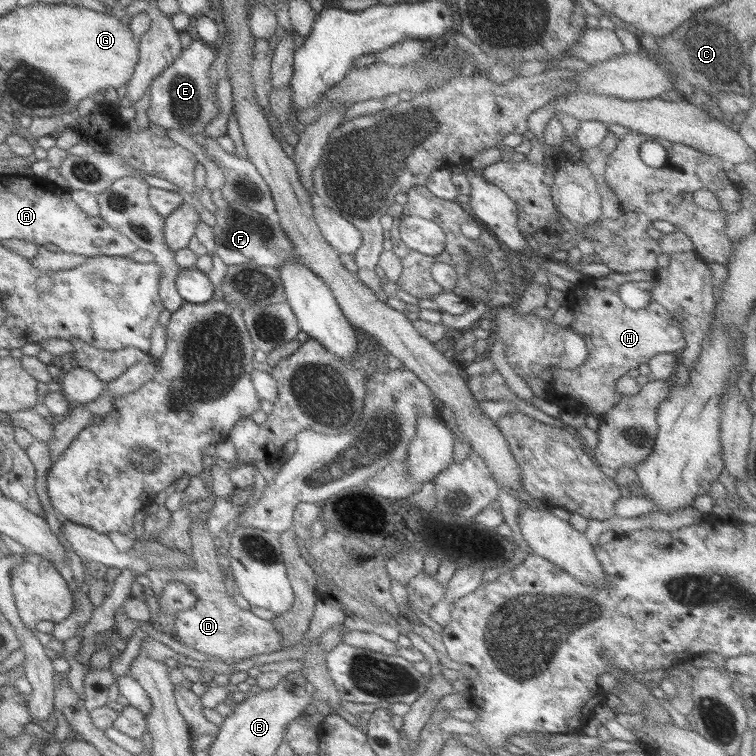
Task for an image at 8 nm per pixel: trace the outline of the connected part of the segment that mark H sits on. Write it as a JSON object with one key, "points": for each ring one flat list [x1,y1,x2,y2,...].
{"points":[[634,271,629,274,611,272,604,280,594,280,594,292,590,278,582,280,582,286,573,286,567,293,567,304,574,314,574,322,568,326,578,333,588,347,588,358,576,368,552,368,549,393,544,397,555,401,564,412,590,415,600,418,621,398,615,390,616,380,628,374,630,369,646,364,653,356,677,354,686,346,679,319,652,300,648,306,632,310,618,297,618,288,626,282,650,282,656,284,657,271]]}

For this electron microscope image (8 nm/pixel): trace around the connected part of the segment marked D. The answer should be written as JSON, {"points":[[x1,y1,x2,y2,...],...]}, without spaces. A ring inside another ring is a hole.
{"points":[[206,518,191,520,190,537,191,552,189,553,196,565,189,568,150,568,146,576,150,579,150,590,158,597,164,586,170,582,182,582,196,594,196,605,175,613,176,639,190,649,212,656,218,661,244,661,253,656,269,654,281,648,281,637,272,624,265,619,258,618,252,612,238,606,233,597,226,593,225,579,217,561,217,554,221,551,214,543,215,536,208,528]]}

